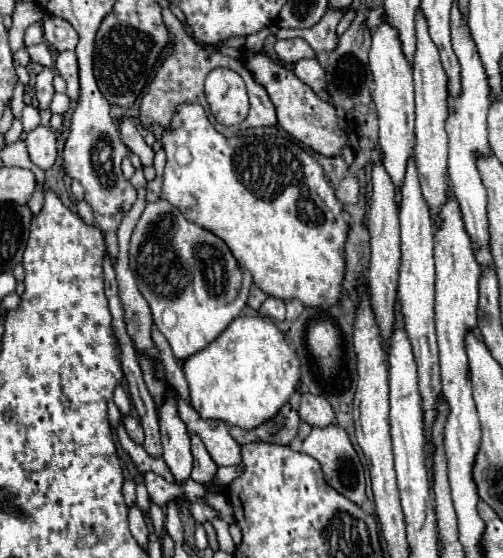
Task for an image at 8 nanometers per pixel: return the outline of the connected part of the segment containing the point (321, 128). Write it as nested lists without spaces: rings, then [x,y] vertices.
[[[244,51],[246,67],[254,73],[254,79],[268,91],[272,103],[276,105],[278,125],[288,131],[294,139],[300,143],[312,147],[314,151],[326,155],[326,157],[338,157],[344,147],[350,147],[348,139],[342,135],[336,135],[334,129],[338,127],[338,115],[336,107],[330,101],[322,101],[306,83],[302,83],[292,69],[270,61],[264,53],[248,53]]]

